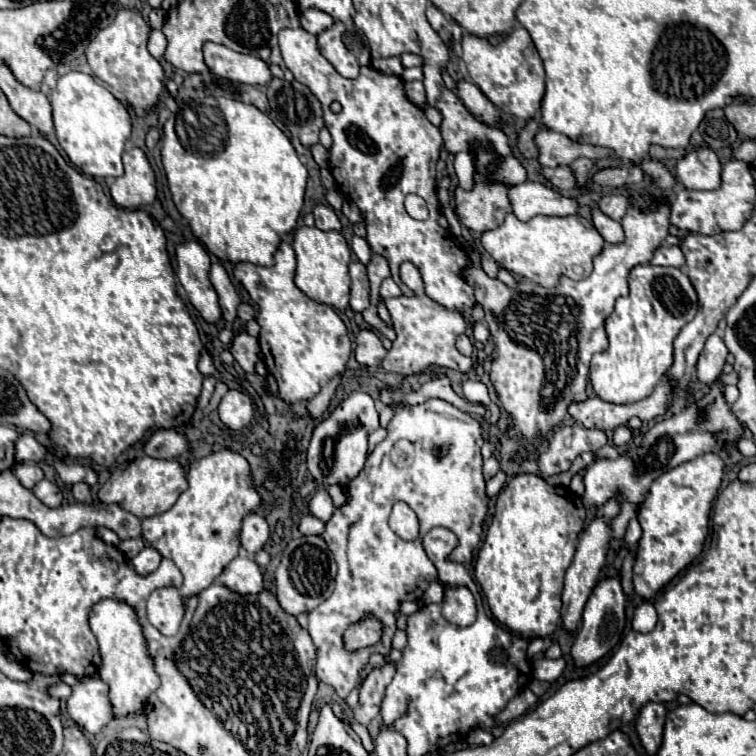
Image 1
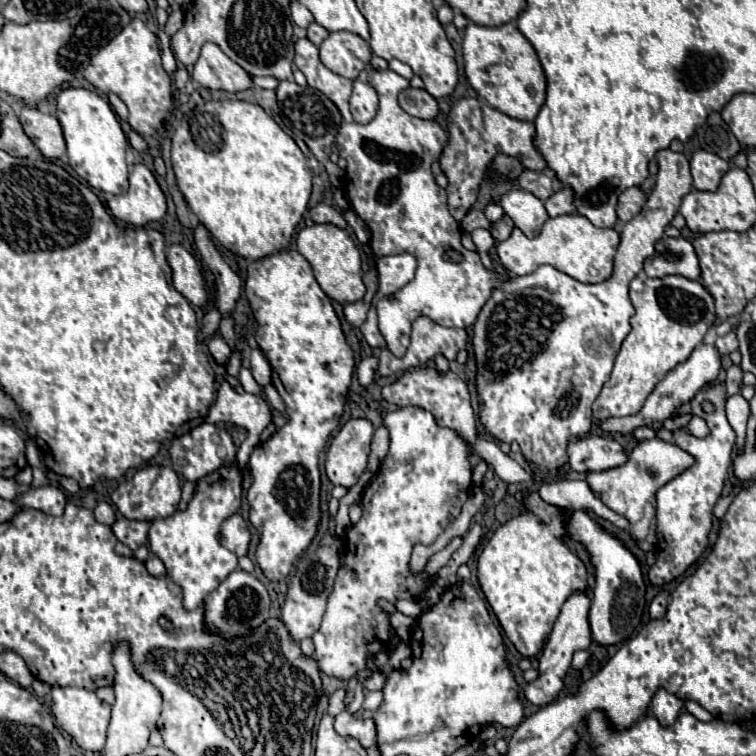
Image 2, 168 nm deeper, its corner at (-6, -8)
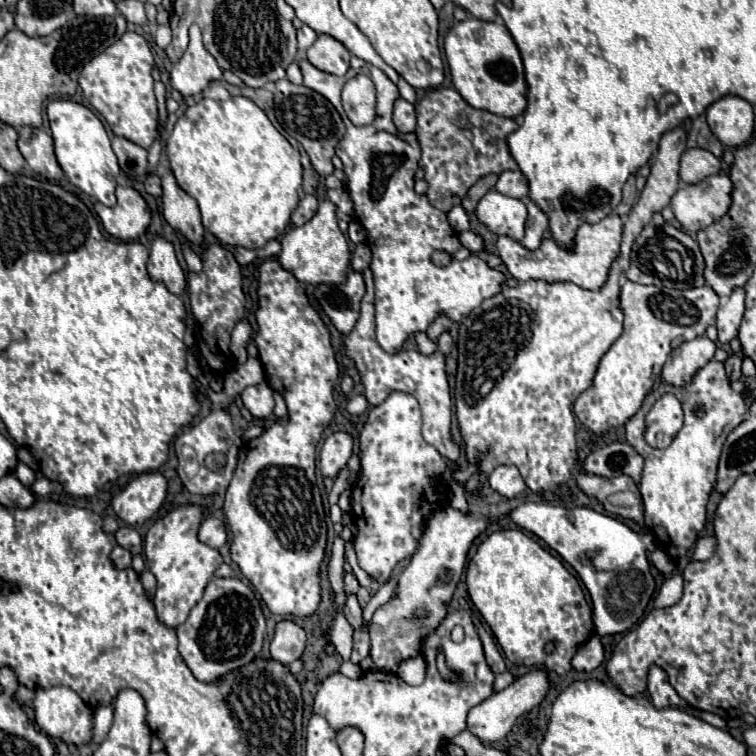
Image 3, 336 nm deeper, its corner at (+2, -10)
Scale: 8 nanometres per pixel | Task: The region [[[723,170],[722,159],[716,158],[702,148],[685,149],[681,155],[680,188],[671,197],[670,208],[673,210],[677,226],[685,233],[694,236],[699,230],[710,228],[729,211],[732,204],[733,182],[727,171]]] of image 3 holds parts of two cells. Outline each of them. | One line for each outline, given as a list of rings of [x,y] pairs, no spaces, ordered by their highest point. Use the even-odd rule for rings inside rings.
[[[702,148],[685,149],[681,155],[679,179],[685,184],[699,184],[705,178],[723,172],[722,159]]]
[[[727,171],[705,178],[699,184],[680,183],[675,195],[671,197],[670,208],[673,210],[676,224],[685,233],[694,236],[699,230],[710,228],[721,220],[729,211],[732,204],[733,182]]]

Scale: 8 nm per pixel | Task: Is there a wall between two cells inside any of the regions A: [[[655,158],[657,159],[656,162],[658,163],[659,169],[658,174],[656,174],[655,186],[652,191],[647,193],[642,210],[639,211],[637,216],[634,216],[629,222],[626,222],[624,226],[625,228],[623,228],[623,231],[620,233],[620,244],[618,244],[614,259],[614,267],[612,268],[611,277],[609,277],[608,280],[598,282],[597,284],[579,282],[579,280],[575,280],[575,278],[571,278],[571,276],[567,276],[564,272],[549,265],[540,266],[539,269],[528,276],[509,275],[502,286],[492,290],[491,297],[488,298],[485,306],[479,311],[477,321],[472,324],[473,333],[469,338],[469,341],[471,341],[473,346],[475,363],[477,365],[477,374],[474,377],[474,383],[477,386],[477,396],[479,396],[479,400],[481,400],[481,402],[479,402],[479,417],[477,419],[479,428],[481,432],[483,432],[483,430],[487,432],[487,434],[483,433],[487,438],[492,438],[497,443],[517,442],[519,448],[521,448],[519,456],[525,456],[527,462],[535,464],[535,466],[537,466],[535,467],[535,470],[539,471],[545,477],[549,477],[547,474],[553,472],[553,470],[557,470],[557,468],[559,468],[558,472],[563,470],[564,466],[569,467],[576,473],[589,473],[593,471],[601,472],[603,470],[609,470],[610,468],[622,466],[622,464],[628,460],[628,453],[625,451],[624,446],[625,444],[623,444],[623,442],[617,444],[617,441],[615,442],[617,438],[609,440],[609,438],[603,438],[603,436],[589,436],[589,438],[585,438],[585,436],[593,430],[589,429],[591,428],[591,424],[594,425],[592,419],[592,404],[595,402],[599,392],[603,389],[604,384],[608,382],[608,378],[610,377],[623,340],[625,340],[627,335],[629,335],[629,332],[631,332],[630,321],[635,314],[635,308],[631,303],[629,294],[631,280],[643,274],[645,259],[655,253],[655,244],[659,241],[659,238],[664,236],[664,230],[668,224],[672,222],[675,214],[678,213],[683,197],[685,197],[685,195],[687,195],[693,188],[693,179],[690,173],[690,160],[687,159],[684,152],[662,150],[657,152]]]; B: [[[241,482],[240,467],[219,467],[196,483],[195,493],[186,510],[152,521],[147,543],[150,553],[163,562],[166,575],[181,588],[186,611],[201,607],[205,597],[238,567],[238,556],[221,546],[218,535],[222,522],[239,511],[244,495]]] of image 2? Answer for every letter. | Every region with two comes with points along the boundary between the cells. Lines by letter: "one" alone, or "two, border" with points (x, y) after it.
A: two, border (584, 437), (575, 438), (567, 444), (567, 465)
B: one

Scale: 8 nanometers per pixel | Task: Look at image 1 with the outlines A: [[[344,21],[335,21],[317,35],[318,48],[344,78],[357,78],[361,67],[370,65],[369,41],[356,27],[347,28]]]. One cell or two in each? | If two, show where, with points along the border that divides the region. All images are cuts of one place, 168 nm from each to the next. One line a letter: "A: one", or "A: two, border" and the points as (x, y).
A: one

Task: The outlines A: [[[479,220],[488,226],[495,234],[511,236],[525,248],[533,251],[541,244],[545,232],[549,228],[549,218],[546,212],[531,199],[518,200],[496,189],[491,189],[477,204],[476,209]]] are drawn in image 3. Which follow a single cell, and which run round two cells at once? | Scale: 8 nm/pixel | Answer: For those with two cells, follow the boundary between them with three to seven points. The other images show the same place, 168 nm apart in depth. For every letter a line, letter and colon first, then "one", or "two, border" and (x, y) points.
A: two, border (523, 200), (527, 217), (524, 234), (518, 241)

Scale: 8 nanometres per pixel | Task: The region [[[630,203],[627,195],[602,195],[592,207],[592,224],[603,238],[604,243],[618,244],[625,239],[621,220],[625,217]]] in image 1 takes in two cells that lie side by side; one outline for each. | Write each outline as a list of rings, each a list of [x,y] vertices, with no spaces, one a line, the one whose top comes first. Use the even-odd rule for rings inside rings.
[[[603,194],[595,207],[603,212],[605,216],[609,216],[609,218],[621,223],[621,220],[625,217],[625,213],[627,213],[629,206],[630,203],[627,195]]]
[[[595,206],[592,207],[592,219],[592,224],[603,238],[604,243],[618,244],[622,243],[622,239],[625,239],[621,224],[609,218],[609,216],[605,216],[605,214]]]

